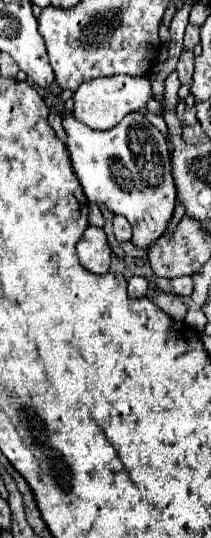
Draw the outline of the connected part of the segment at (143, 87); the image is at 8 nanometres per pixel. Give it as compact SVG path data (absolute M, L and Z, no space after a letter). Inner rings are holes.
M114 75L104 79L92 79L90 83L82 83L74 93L74 117L88 125L90 129L104 131L118 125L128 113L142 109L150 99L152 87L148 77L128 77L128 75Z

